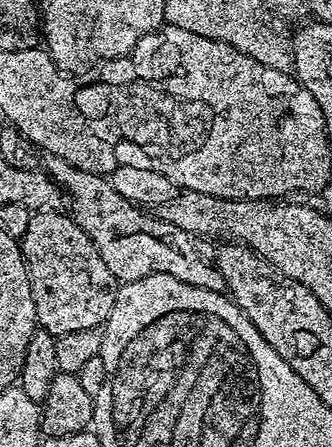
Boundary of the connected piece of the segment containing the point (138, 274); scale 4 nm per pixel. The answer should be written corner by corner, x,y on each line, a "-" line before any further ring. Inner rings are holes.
45,154
42,167
66,192
72,219
88,234
90,241
94,241
94,249
98,249
102,261
106,261
106,269
110,269
121,284
133,283
151,275
169,275
178,281
186,281
186,285
207,291
225,290
222,273
200,256
199,249
192,244
195,243
193,236
174,229
174,225
156,218
155,214
145,213
114,193
111,182
105,176
80,171
57,155

